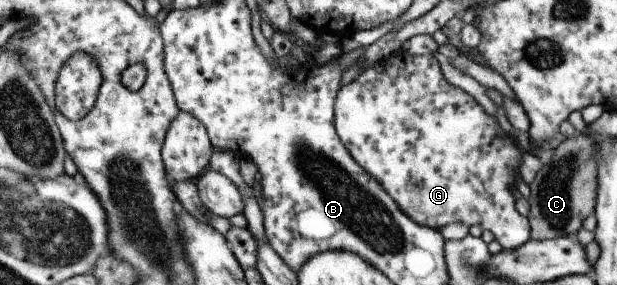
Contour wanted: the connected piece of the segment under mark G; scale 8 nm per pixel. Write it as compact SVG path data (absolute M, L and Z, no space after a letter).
M406 52L390 54L387 57L381 58L373 67L369 67L367 71L359 73L356 79L344 85L337 95L336 99L336 128L340 134L341 141L349 153L353 154L357 163L371 174L373 179L377 179L383 189L395 198L397 205L409 214L409 217L419 222L419 225L432 227L433 229L443 229L445 225L451 223L465 223L465 225L479 225L482 231L491 231L494 234L496 241L503 249L516 249L520 245L525 244L531 235L529 235L529 225L527 219L521 213L517 213L513 209L513 197L509 193L509 185L516 185L516 177L519 176L519 151L515 149L515 140L508 133L503 131L497 122L495 116L489 115L477 101L473 95L469 95L467 91L451 85L447 81L447 77L443 75L443 69L437 61L437 57L433 55L411 55Z

